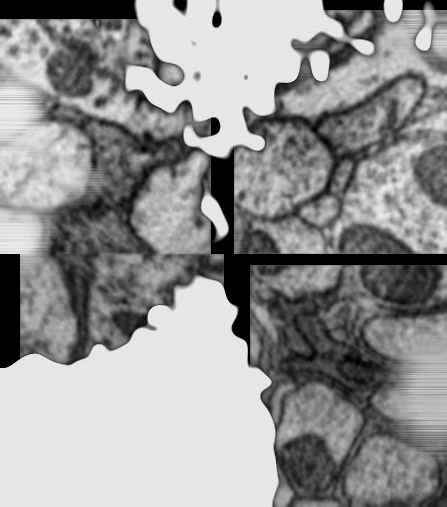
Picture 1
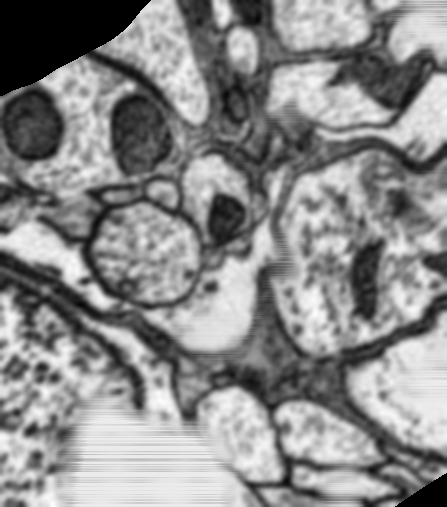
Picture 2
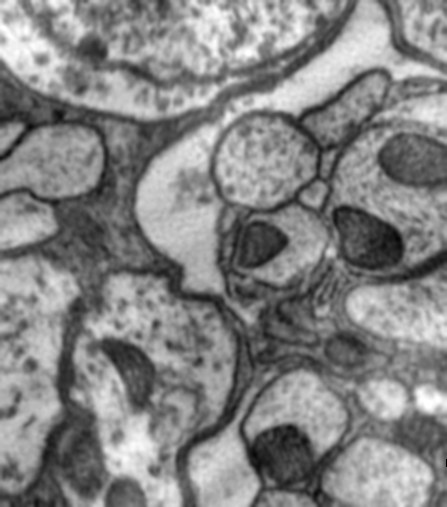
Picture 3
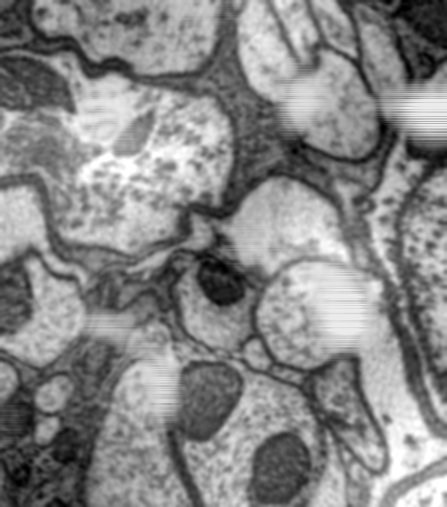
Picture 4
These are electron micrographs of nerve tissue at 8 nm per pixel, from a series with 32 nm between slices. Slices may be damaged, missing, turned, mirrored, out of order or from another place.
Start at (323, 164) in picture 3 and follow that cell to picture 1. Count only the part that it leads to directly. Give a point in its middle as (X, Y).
(343, 171)

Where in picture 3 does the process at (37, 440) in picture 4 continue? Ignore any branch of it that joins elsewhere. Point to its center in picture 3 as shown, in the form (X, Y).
(432, 401)

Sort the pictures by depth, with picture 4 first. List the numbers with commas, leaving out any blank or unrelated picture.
4, 1, 2, 3

